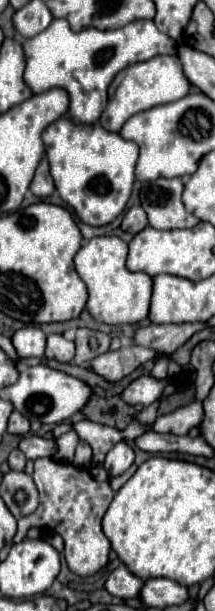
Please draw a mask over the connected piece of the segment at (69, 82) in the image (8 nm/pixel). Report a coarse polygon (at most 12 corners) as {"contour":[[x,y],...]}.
{"contour":[[64,18],[24,40],[34,94],[64,88],[96,124],[112,78],[176,42],[154,20],[74,32]]}

